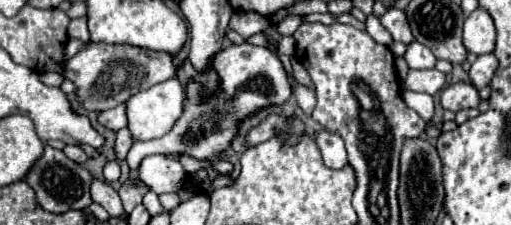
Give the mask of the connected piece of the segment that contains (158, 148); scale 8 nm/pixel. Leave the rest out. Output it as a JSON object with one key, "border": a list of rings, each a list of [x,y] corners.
{"border":[[[247,41],[241,45],[229,45],[211,57],[211,71],[219,77],[219,89],[207,95],[207,87],[191,79],[185,87],[183,115],[177,119],[175,127],[161,139],[139,143],[135,141],[129,155],[129,179],[139,179],[139,163],[153,153],[163,155],[191,155],[195,159],[213,159],[223,155],[237,137],[239,125],[259,113],[269,105],[283,105],[291,97],[291,87],[283,63],[267,47],[255,47]]]}

